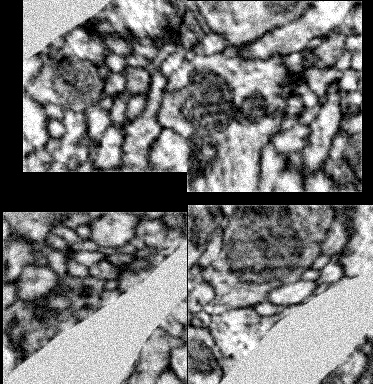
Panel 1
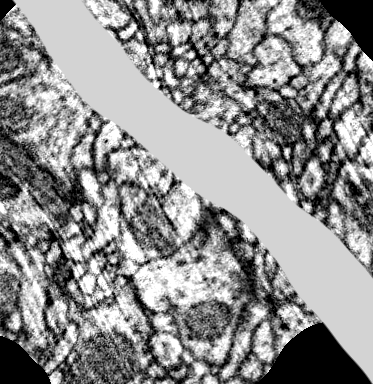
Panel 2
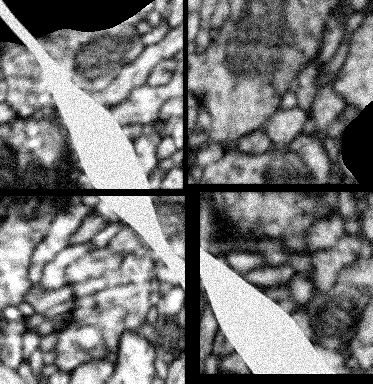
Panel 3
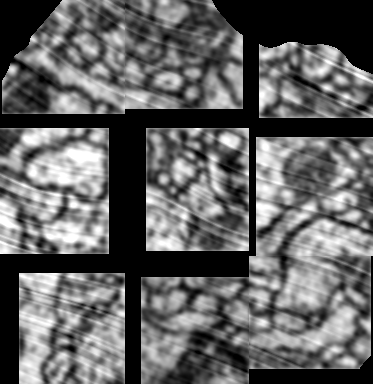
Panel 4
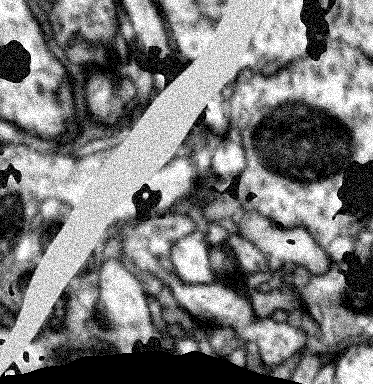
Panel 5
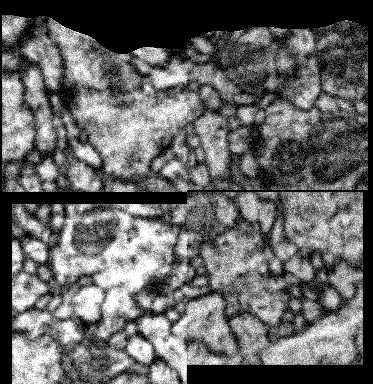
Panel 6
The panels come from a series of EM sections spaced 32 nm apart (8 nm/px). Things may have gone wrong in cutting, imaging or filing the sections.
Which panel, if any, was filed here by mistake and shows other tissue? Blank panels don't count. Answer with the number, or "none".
5

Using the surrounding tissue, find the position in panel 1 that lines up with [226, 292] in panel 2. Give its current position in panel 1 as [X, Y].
[160, 13]

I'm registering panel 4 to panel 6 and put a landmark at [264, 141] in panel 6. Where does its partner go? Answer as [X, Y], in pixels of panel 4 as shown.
[224, 360]

